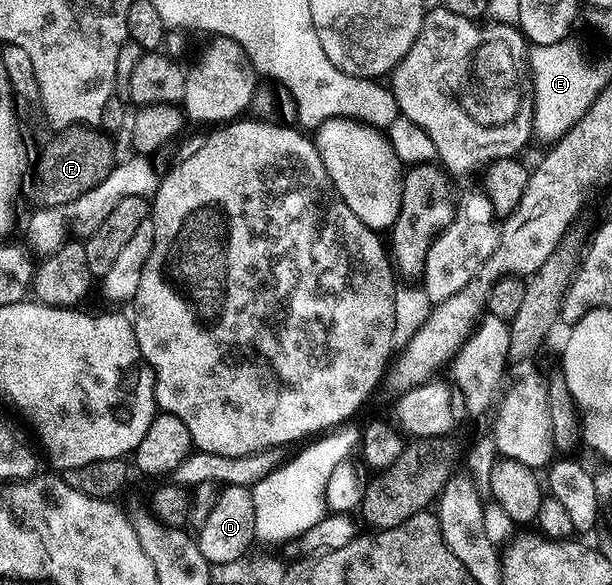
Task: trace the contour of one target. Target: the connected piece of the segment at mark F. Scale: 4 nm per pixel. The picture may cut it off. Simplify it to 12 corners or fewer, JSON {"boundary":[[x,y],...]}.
{"boundary":[[65,128],[31,169],[36,208],[82,198],[118,163],[103,131]]}

